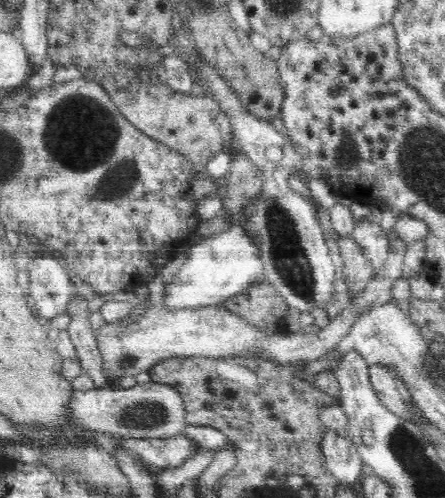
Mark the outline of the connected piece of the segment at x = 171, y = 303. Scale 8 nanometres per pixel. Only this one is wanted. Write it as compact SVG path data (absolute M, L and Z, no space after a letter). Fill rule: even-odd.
M235 223L224 232L194 242L173 281L165 285L163 306L168 310L180 310L222 305L244 289L250 290L252 285L267 281L257 242L258 238L244 223Z

